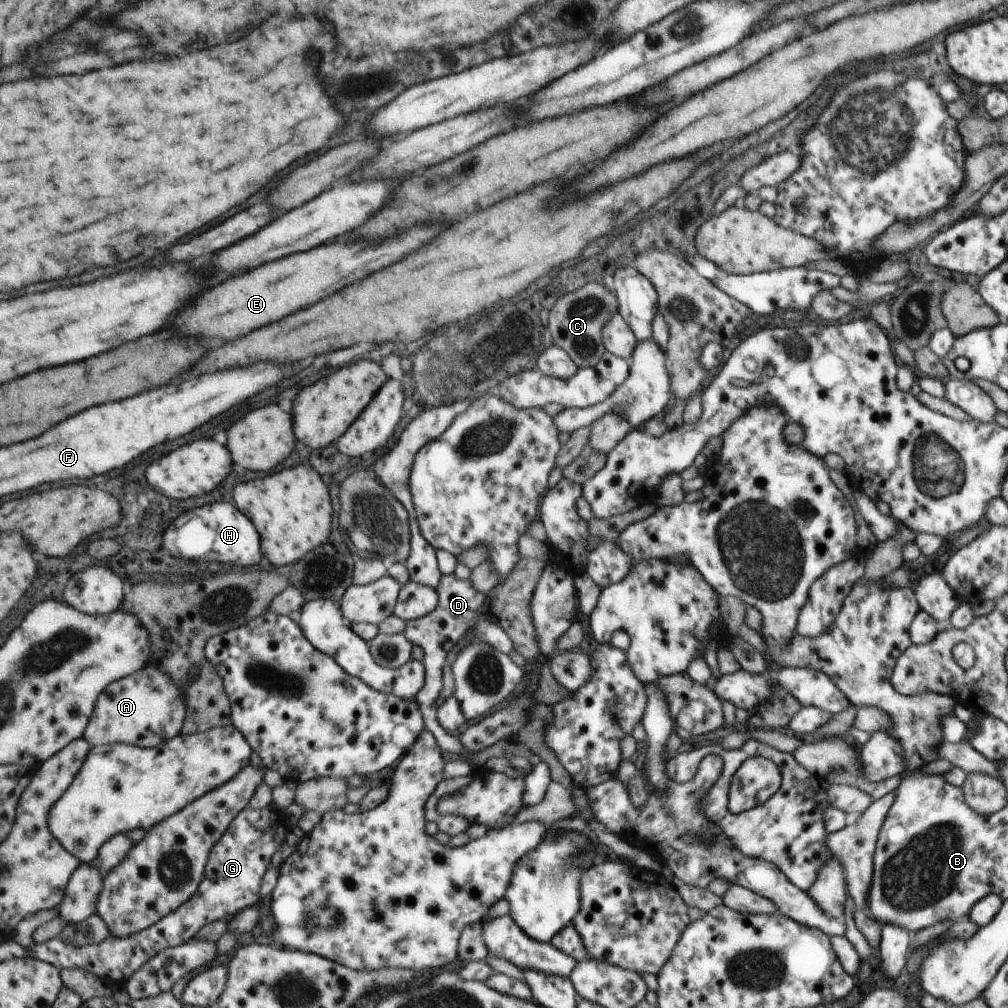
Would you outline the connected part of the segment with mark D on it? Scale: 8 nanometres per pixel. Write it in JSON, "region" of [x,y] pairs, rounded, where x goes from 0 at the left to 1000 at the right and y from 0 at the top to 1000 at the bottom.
{"region":[[[451,569],[438,570],[438,577],[436,581],[432,581],[431,585],[432,589],[434,589],[432,605],[423,609],[420,613],[402,616],[402,623],[399,627],[399,630],[410,641],[416,641],[420,645],[418,657],[421,660],[421,681],[417,684],[417,687],[414,687],[411,693],[416,699],[418,710],[421,711],[422,722],[432,731],[437,744],[447,746],[447,748],[455,748],[461,754],[467,754],[471,750],[467,746],[463,746],[461,742],[457,742],[455,731],[444,728],[435,719],[432,694],[437,690],[438,682],[438,663],[439,663],[444,646],[459,631],[462,631],[462,628],[469,623],[472,616],[478,611],[484,591],[477,587],[471,587],[464,574],[451,573]]]}

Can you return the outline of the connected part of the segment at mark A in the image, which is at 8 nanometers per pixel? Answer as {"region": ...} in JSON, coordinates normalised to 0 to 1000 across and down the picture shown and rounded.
{"region":[[[154,658],[149,659],[146,663],[126,671],[126,673],[117,675],[115,678],[108,679],[104,687],[96,694],[96,700],[90,710],[90,716],[84,725],[84,732],[91,741],[102,740],[105,738],[124,737],[142,742],[156,742],[165,734],[172,734],[182,727],[184,715],[188,710],[188,702],[184,696],[184,688],[179,687],[179,682],[172,674],[170,669],[160,667]]]}

